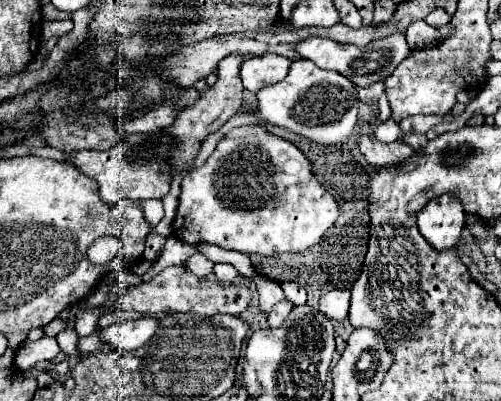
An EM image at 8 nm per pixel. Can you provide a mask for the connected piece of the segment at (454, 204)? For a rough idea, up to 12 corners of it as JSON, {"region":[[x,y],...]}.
{"region":[[439,196],[417,214],[435,250],[455,248],[465,226],[457,198]]}

